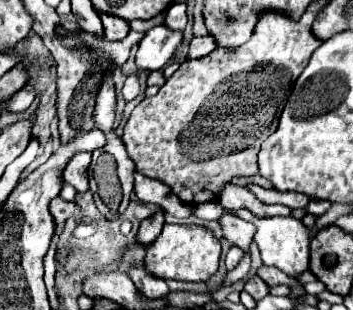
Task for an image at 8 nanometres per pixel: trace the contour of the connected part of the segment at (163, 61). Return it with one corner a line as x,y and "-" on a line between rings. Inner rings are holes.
157,25
147,31
147,35
139,41
139,49
135,55
135,63
143,71
157,71
167,65
173,57
177,45
181,43
183,35
165,29
165,25

